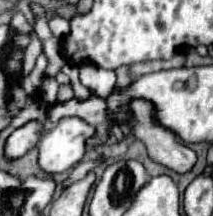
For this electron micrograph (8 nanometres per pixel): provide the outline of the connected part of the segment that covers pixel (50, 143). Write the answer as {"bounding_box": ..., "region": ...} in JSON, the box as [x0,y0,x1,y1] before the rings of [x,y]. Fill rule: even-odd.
{"bounding_box":[40,118,96,174],"region":[[[60,118],[58,124],[40,140],[40,168],[48,174],[74,168],[86,154],[92,136],[96,136],[96,128],[82,118]]]}

